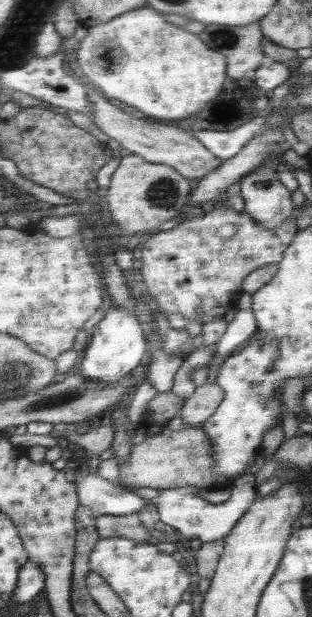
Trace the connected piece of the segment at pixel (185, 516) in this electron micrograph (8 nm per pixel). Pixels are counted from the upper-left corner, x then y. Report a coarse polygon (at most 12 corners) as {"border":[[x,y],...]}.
{"border":[[255,474],[215,504],[189,488],[160,489],[160,520],[178,536],[224,538],[256,501]]}

